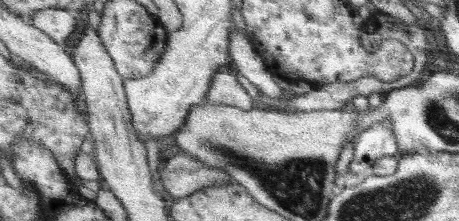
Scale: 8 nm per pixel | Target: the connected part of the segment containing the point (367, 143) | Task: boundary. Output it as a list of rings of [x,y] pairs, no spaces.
[[[389,121],[375,123],[357,136],[353,146],[353,160],[348,170],[353,175],[363,177],[369,173],[369,168],[375,161],[385,156],[398,155],[398,150],[391,123]]]

